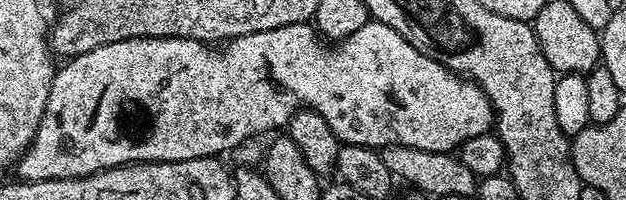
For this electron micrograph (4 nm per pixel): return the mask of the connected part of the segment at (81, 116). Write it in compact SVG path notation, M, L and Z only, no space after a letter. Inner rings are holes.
M373 21L360 25L356 33L347 39L339 39L333 45L323 39L309 22L284 25L280 29L268 29L241 35L229 40L221 51L221 46L202 43L198 39L129 39L116 41L108 45L100 45L83 55L73 56L69 61L57 68L54 80L48 93L48 105L44 109L44 117L34 134L34 141L22 152L22 158L16 164L17 178L22 181L32 179L74 179L77 175L95 175L108 167L123 167L126 163L175 163L176 161L192 161L221 156L221 151L230 151L241 145L245 139L253 135L262 135L273 127L285 128L295 111L306 108L324 117L328 121L332 133L336 133L339 144L364 146L375 149L384 147L411 147L421 151L444 151L447 153L458 149L462 143L478 134L489 132L496 123L496 112L490 98L478 87L477 83L449 71L444 65L437 63L432 57L420 53L396 29L387 23Z

